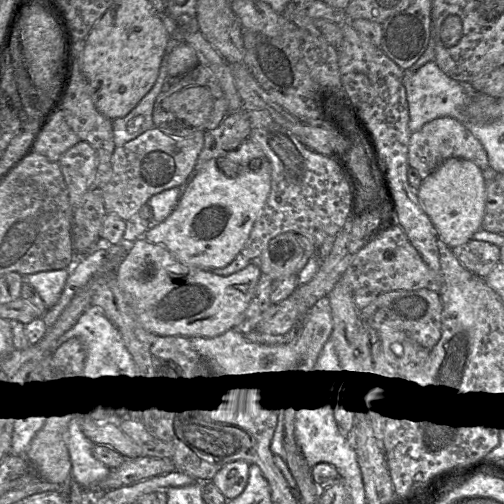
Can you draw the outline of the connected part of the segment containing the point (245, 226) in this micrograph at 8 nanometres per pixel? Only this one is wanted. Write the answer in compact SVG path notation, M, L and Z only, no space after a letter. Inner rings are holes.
M248 138L237 149L227 152L222 157L210 159L208 162L203 164L198 171L195 171L190 181L188 181L184 185L181 197L172 213L162 223L153 223L144 234L143 238L147 239L149 242L164 246L174 255L176 259L178 259L180 262L190 267L207 270L226 267L237 257L237 255L240 254L242 248L247 242L250 233L253 229L254 223L259 217L260 213L262 212L266 204L270 190L271 190L271 164L268 158L266 157L265 153L260 148L260 146L253 140ZM222 159L229 160L236 165L235 167L236 174L234 176L228 176L221 170L221 168L219 167L219 161L221 161Z

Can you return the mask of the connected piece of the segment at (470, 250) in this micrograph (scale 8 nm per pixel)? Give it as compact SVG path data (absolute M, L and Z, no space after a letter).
M473 239L452 248L452 252L464 268L481 279L488 276L500 258L499 247Z

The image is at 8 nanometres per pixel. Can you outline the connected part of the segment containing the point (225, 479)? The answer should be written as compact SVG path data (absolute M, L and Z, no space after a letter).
M244 460L223 466L211 480L227 500L236 498L245 489L249 478L250 463Z

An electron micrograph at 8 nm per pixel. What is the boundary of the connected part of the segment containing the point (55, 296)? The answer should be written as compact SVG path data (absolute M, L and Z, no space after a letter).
M59 269L23 275L23 283L29 283L50 309L58 302L69 273L70 269Z

